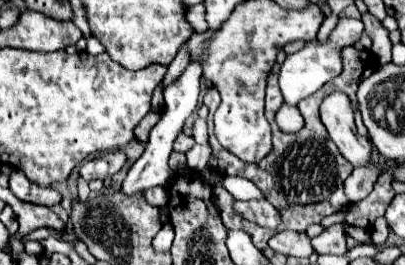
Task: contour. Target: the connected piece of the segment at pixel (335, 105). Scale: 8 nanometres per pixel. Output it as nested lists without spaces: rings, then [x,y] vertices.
[[[329,93],[321,103],[321,121],[327,127],[331,139],[343,153],[343,157],[353,167],[369,165],[371,145],[367,137],[357,133],[353,121],[353,107],[351,99],[345,93]]]

